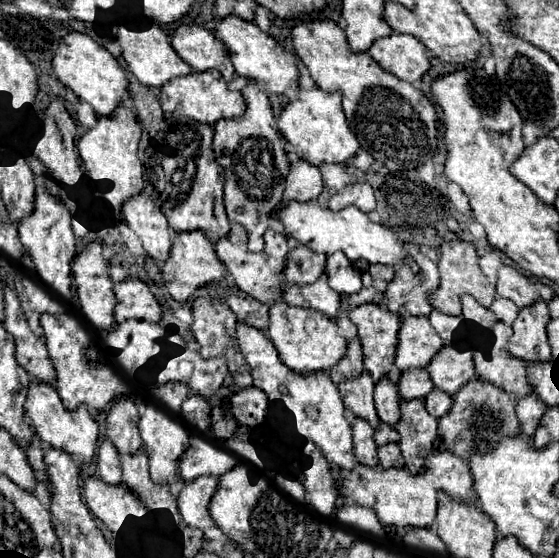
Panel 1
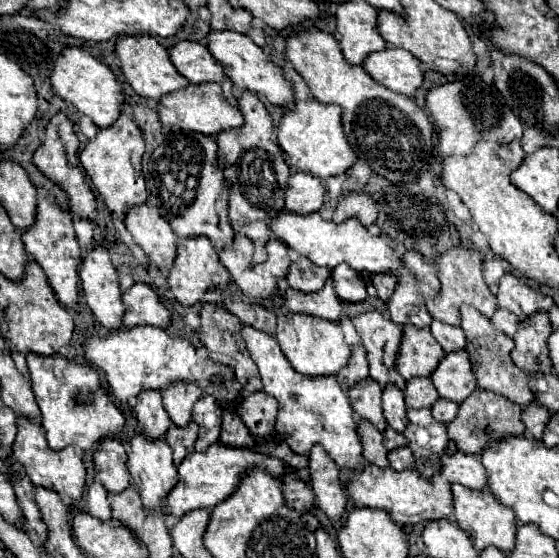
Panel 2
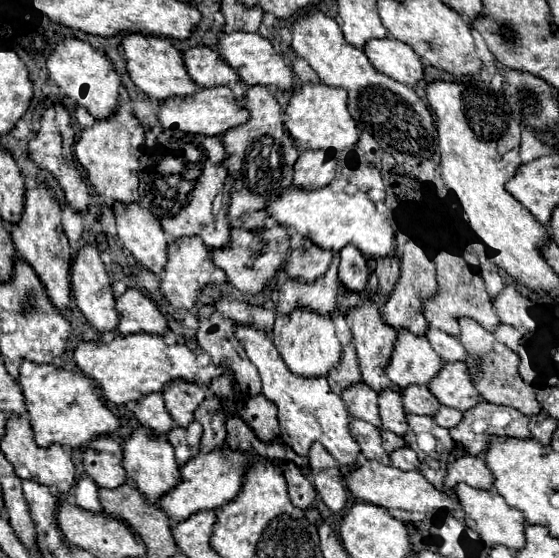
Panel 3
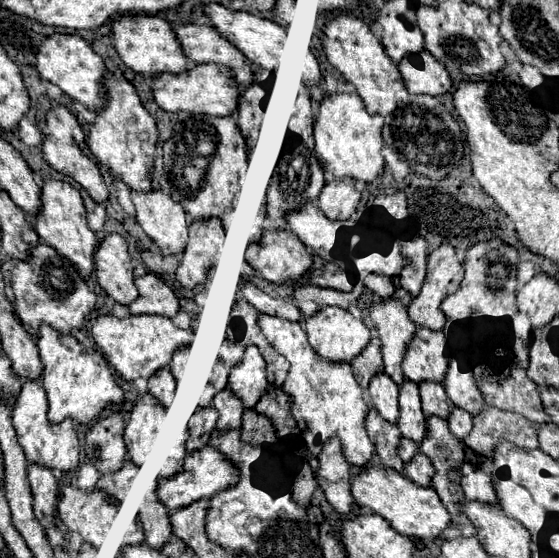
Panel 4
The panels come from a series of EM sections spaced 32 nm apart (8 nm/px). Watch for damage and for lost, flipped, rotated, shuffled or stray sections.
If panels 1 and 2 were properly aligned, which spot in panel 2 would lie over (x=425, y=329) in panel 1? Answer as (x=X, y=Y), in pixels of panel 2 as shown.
(x=428, y=342)

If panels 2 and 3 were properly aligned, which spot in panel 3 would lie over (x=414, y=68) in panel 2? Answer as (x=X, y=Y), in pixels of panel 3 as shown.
(x=418, y=63)

